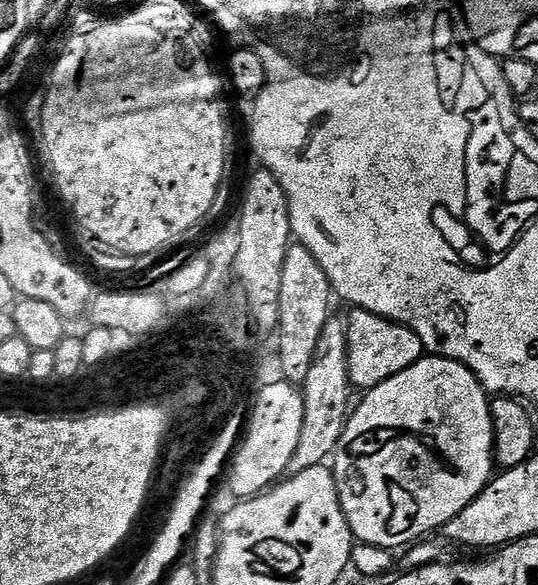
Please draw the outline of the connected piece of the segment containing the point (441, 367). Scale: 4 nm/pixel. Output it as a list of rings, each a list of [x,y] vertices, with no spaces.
[[[431,354],[425,355],[414,366],[402,370],[402,374],[394,374],[394,378],[382,382],[377,388],[367,389],[366,393],[367,396],[362,406],[359,406],[357,412],[348,417],[348,425],[336,448],[334,463],[331,465],[332,475],[336,477],[338,498],[353,537],[361,544],[373,544],[389,550],[397,550],[396,548],[400,547],[403,549],[405,546],[423,541],[427,537],[424,536],[427,532],[432,532],[435,528],[436,531],[443,529],[444,524],[450,522],[450,518],[462,514],[462,510],[466,510],[466,506],[470,506],[470,502],[474,502],[474,498],[482,494],[482,490],[492,479],[496,439],[492,429],[490,396],[478,382],[475,374],[466,366],[448,360],[445,356]]]

